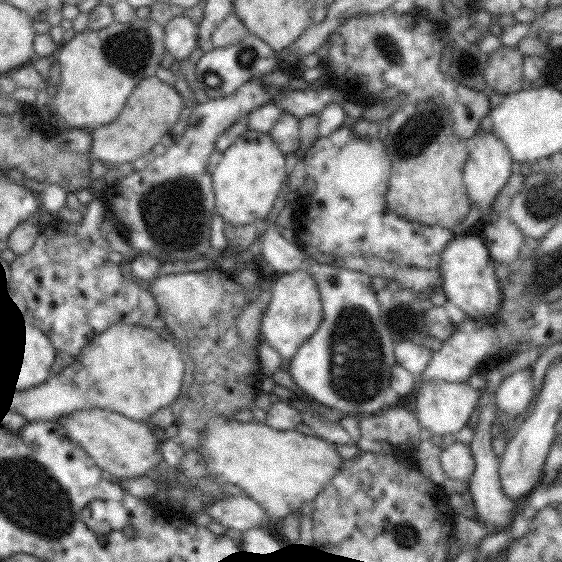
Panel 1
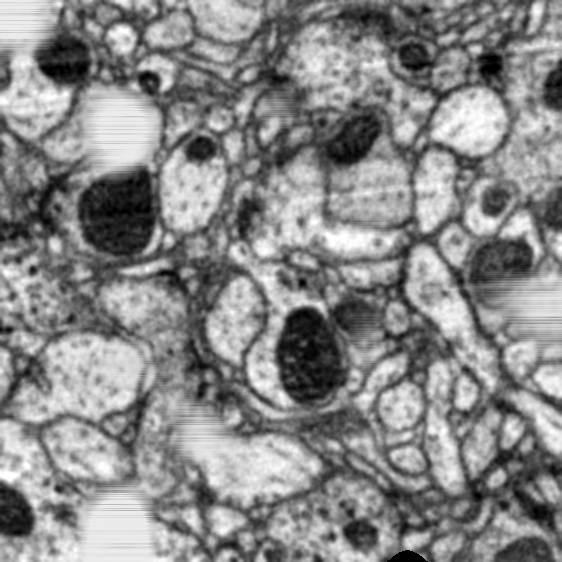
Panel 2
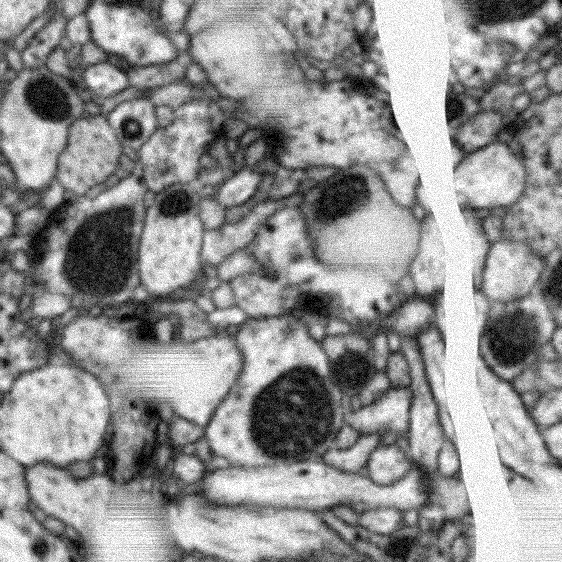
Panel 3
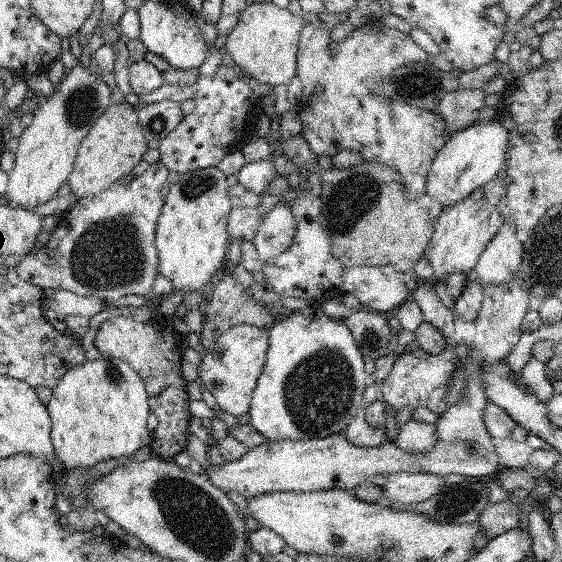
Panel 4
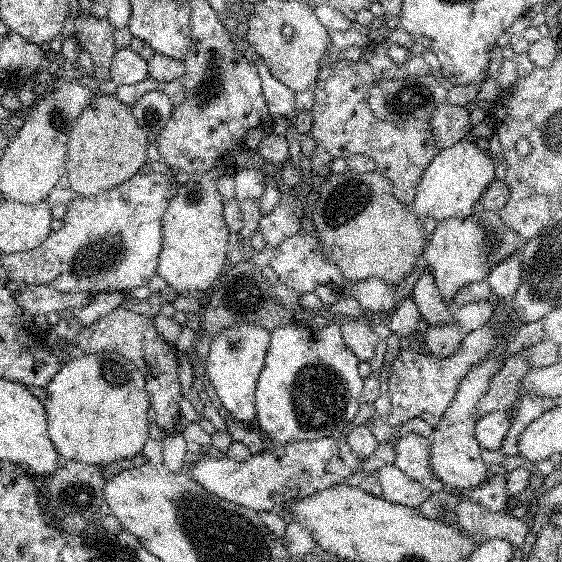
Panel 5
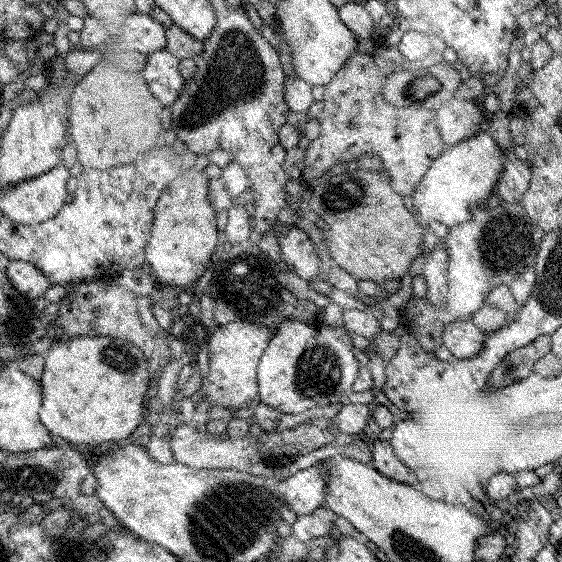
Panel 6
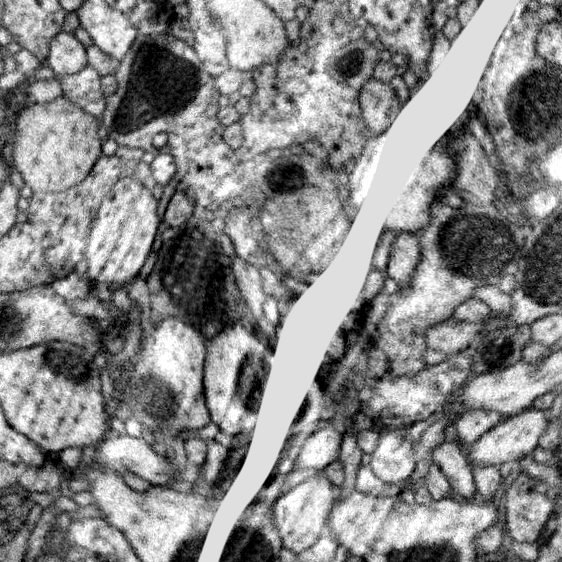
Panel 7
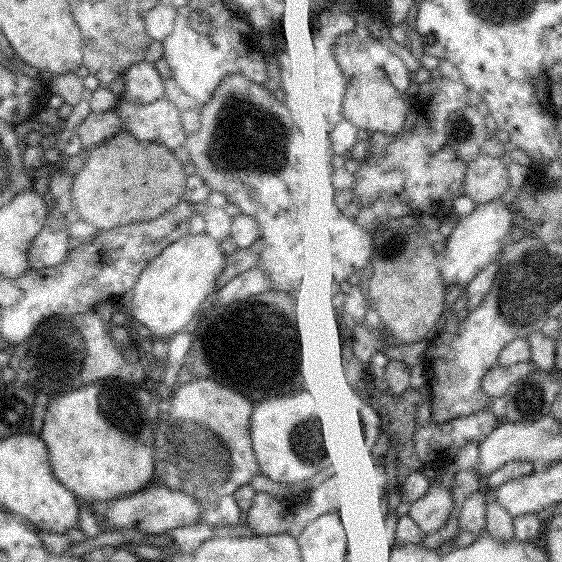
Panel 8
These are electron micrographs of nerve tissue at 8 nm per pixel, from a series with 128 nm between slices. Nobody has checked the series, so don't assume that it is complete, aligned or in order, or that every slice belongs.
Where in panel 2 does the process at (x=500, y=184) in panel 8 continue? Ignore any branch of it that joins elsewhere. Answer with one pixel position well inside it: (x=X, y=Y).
(x=448, y=73)

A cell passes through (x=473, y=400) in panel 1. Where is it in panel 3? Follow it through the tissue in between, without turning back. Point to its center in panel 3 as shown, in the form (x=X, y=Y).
(x=387, y=465)

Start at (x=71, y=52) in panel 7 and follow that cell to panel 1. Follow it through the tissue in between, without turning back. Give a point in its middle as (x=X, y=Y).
(x=180, y=34)

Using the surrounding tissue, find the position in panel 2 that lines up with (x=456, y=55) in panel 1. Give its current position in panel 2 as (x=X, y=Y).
(x=405, y=51)

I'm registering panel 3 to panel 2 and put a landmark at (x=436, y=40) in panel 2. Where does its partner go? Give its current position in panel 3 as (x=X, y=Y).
(x=478, y=95)

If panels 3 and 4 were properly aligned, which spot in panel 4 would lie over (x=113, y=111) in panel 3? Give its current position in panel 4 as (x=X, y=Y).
(x=148, y=107)

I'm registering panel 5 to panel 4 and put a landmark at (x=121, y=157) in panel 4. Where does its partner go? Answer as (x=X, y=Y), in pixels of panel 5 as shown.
(x=120, y=155)

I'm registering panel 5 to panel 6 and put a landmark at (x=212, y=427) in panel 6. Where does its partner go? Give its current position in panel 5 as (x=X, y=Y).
(x=214, y=453)

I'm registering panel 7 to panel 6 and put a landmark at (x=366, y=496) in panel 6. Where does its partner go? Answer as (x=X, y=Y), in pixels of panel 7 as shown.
(x=354, y=519)

